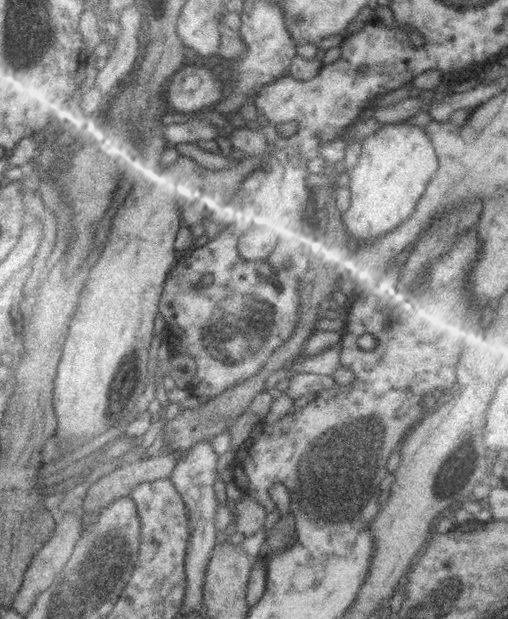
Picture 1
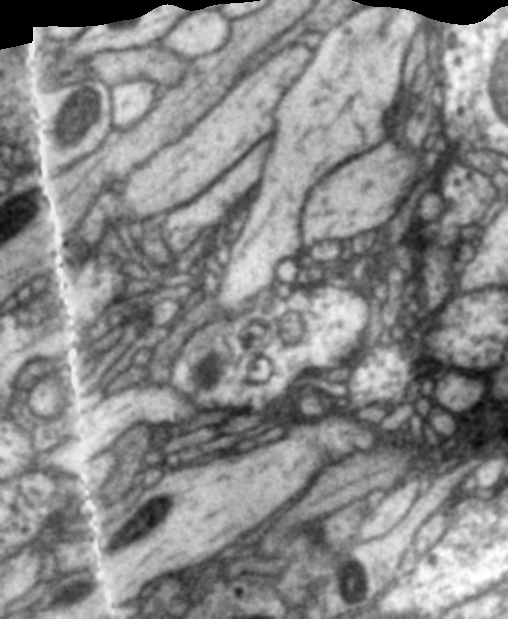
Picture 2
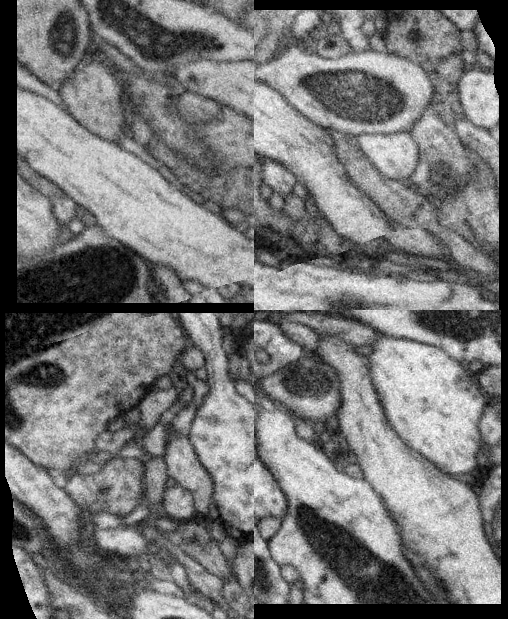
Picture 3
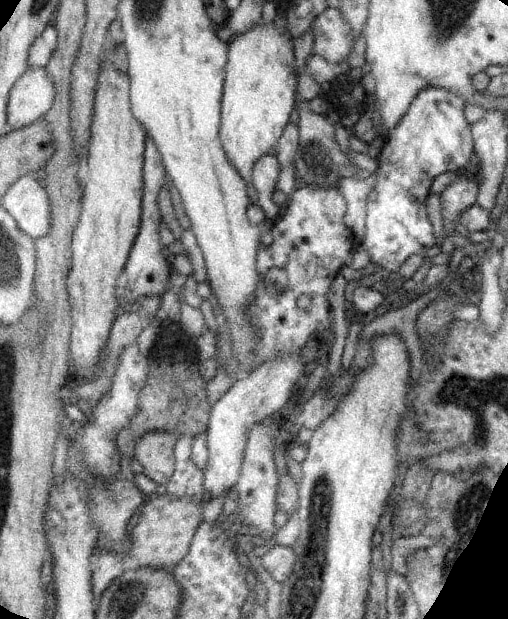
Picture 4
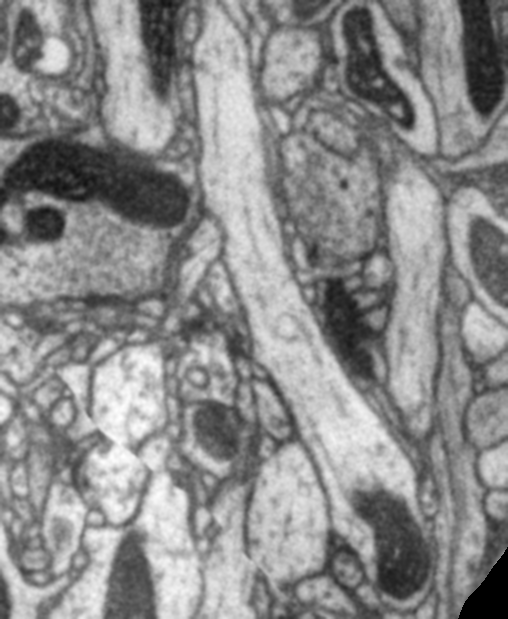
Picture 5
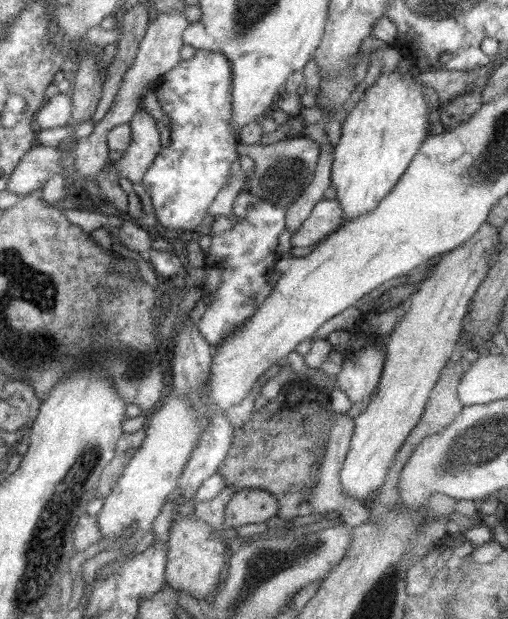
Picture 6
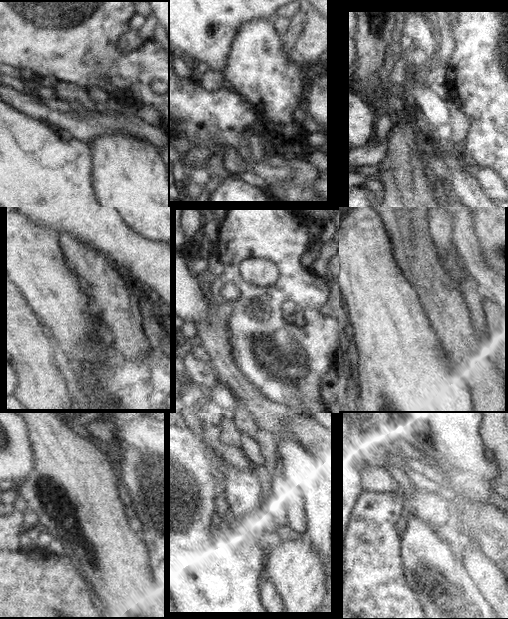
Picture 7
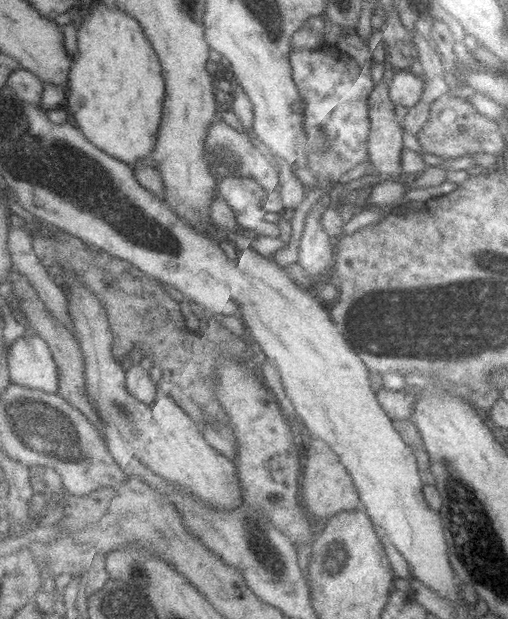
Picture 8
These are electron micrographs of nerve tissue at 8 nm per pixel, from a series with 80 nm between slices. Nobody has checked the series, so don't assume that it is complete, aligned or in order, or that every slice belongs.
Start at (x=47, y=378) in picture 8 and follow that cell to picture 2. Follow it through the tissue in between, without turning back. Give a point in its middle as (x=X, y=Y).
(x=131, y=101)

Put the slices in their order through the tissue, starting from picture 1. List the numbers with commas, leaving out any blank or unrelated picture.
1, 7, 2, 4, 6, 5, 3, 8

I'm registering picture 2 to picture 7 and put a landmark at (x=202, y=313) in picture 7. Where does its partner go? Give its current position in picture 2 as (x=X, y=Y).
(x=240, y=282)

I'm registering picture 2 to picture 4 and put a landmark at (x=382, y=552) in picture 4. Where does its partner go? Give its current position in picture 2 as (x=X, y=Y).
(x=146, y=604)

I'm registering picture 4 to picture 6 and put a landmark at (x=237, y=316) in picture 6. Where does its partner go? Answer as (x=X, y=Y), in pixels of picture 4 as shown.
(x=277, y=302)

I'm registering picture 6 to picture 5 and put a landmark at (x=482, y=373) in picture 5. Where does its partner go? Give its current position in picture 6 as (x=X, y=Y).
(x=496, y=348)

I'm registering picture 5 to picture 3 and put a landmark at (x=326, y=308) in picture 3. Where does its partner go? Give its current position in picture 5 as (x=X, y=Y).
(x=300, y=376)

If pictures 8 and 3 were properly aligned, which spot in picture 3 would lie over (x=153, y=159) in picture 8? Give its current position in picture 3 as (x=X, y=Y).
(x=372, y=353)

